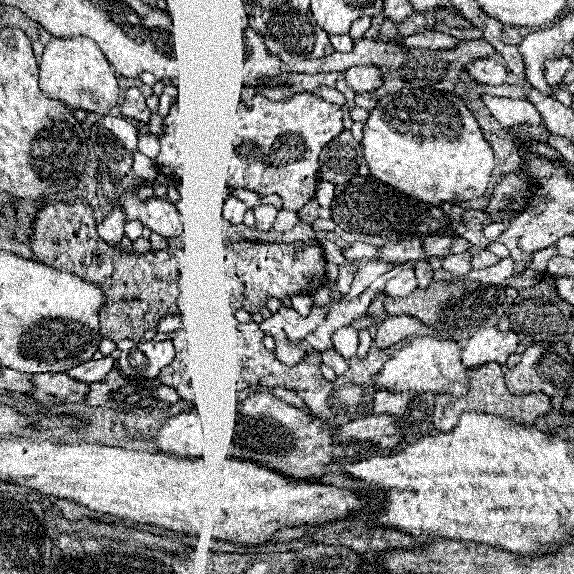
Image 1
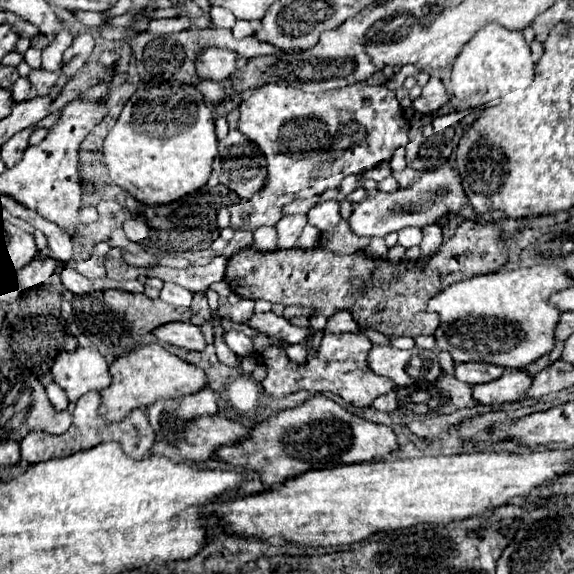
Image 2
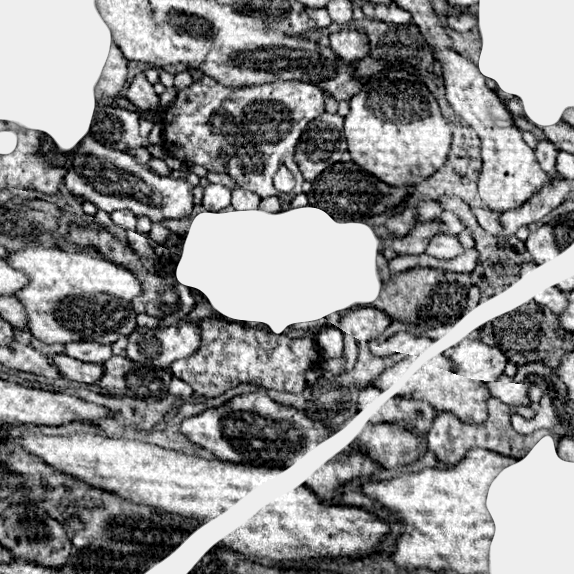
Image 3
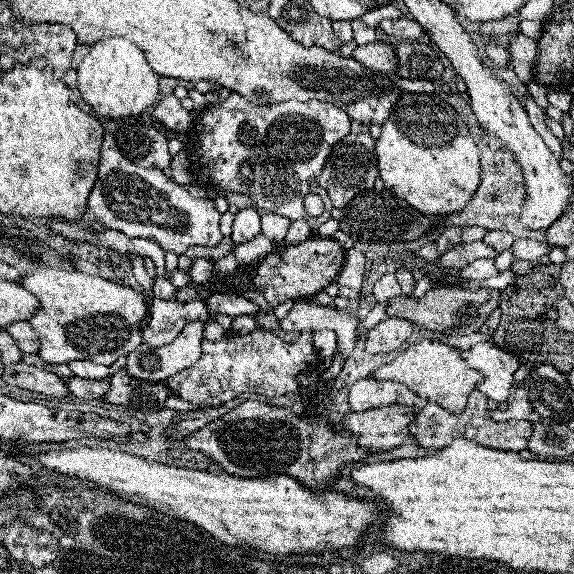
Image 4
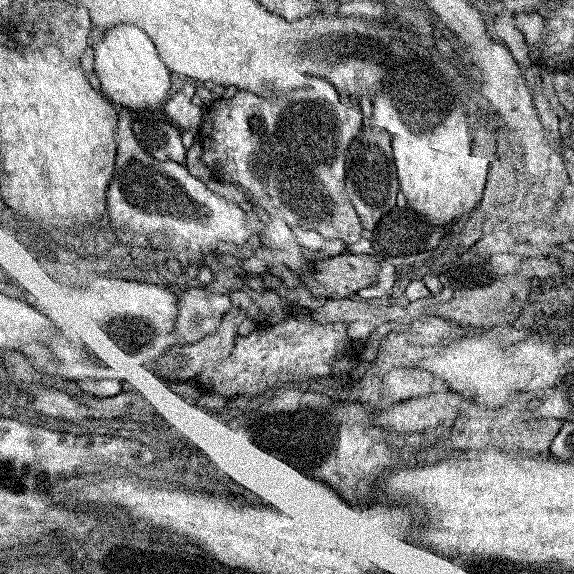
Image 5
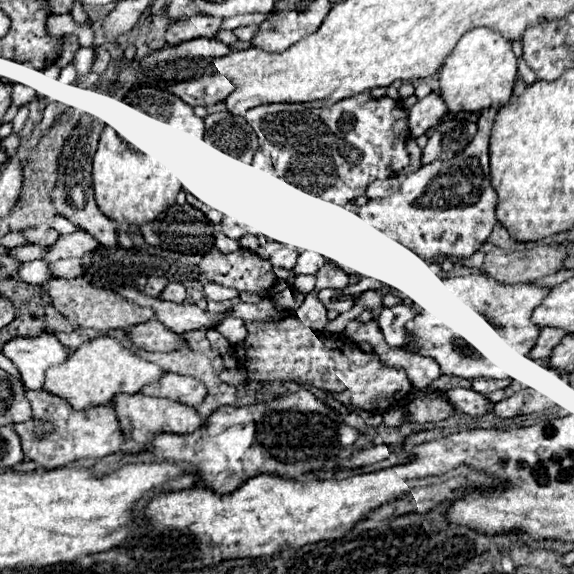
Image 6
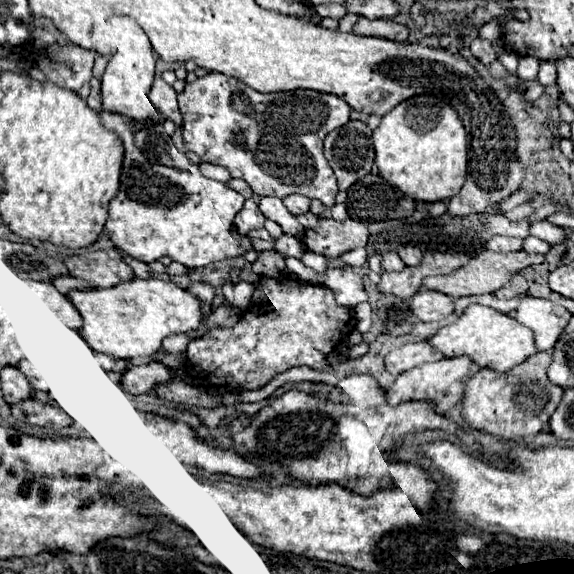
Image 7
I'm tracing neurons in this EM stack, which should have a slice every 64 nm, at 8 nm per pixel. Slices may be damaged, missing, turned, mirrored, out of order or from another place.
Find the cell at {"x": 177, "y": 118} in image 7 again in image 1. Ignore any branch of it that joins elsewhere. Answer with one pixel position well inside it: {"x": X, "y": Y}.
{"x": 136, "y": 108}

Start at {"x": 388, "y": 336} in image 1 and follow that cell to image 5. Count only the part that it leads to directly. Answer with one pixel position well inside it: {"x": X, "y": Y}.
{"x": 427, "y": 333}

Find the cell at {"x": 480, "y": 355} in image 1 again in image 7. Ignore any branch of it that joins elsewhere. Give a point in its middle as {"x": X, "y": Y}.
{"x": 546, "y": 319}

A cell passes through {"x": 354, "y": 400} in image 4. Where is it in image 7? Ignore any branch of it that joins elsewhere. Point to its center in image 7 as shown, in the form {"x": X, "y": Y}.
{"x": 416, "y": 354}

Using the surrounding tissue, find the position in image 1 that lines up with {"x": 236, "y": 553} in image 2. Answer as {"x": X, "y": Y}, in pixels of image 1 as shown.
{"x": 372, "y": 536}

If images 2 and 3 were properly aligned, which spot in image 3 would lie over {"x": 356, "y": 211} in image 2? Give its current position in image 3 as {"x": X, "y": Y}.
{"x": 182, "y": 193}

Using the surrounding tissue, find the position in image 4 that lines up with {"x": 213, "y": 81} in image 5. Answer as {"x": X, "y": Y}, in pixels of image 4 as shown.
{"x": 206, "y": 84}

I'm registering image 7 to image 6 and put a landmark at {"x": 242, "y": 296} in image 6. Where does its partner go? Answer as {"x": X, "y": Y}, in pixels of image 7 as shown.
{"x": 328, "y": 264}

